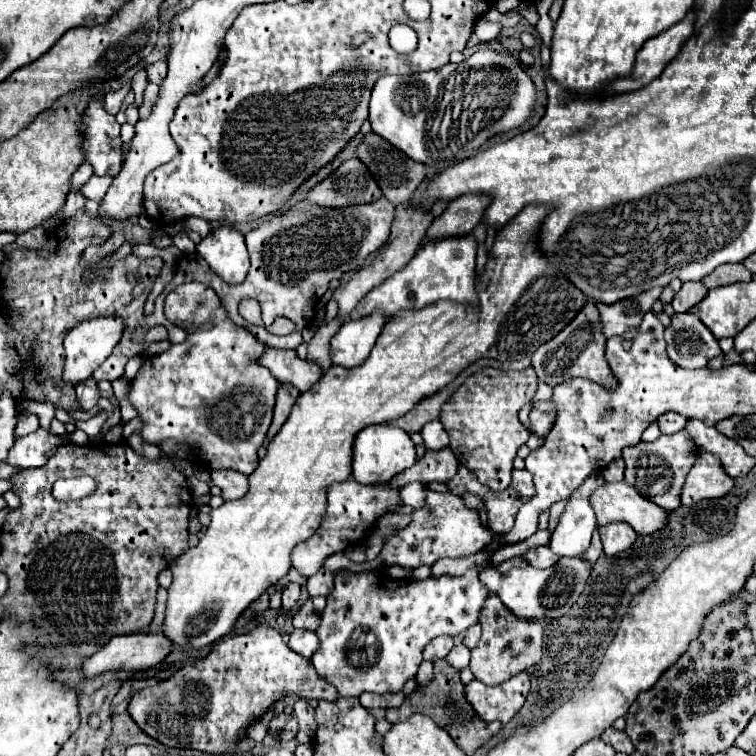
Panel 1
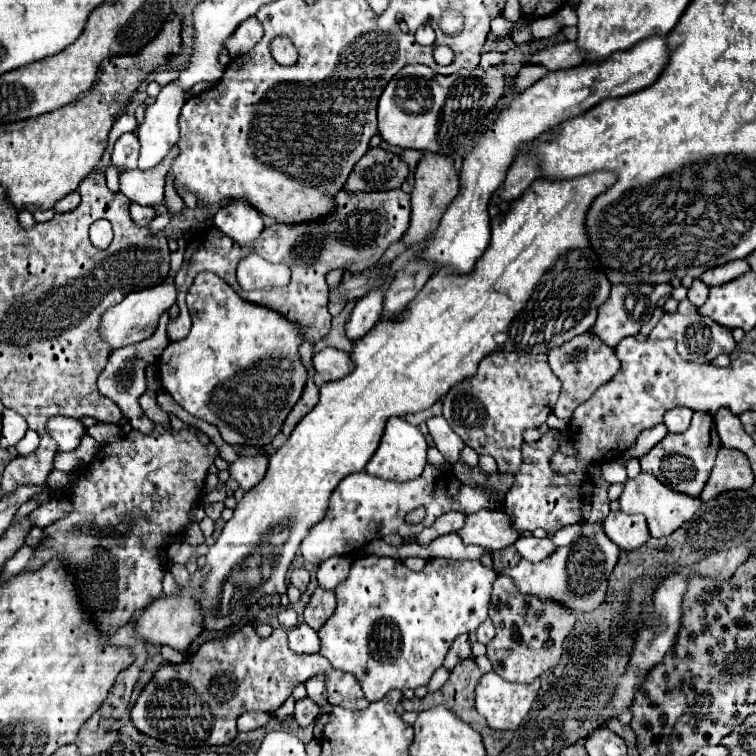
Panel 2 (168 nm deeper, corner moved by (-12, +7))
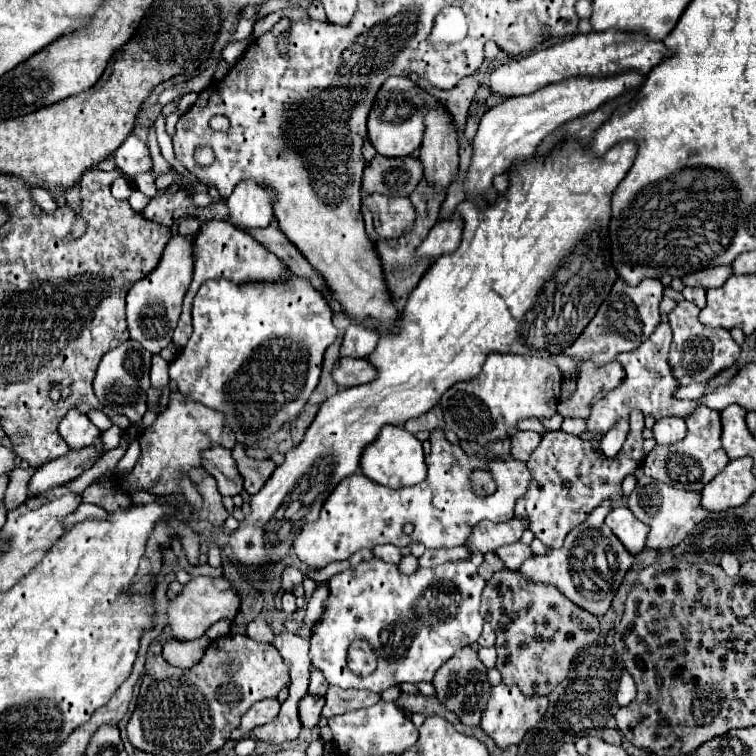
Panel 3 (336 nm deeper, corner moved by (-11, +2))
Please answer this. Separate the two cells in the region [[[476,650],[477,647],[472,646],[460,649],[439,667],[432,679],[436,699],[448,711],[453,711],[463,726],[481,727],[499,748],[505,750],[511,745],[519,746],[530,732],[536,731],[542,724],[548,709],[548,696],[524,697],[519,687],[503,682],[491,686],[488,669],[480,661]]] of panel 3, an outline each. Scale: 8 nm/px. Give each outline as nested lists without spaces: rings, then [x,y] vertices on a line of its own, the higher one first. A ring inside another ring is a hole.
[[[472,646],[460,649],[454,657],[439,667],[432,679],[436,699],[442,702],[448,711],[455,713],[460,724],[470,728],[480,725],[482,713],[486,711],[492,691],[491,682],[488,679],[488,669],[480,661],[476,650],[477,647]]]
[[[516,685],[492,686],[487,708],[482,713],[480,725],[484,733],[491,737],[495,745],[501,749],[507,749],[511,745],[518,745],[525,740],[530,732],[536,731],[548,709],[548,696],[524,697],[523,692]]]

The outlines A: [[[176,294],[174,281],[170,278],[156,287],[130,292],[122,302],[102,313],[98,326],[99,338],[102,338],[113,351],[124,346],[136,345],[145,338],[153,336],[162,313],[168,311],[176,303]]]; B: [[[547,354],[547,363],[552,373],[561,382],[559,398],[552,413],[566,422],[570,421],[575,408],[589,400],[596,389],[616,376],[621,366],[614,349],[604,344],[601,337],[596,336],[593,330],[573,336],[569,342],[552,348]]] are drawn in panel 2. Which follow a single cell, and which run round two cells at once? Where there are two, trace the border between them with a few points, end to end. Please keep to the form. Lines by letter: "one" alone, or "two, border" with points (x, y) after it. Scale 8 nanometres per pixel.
A: one
B: one

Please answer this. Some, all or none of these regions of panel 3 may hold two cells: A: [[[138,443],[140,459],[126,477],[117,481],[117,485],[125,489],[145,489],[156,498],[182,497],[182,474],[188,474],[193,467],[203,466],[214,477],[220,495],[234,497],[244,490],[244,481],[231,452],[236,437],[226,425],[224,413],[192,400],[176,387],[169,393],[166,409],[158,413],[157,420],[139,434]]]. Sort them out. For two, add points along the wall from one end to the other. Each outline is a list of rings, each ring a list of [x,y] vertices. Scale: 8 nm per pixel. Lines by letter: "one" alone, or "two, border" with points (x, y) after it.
A: two, border (230, 450), (221, 444), (211, 444), (200, 454), (201, 465)

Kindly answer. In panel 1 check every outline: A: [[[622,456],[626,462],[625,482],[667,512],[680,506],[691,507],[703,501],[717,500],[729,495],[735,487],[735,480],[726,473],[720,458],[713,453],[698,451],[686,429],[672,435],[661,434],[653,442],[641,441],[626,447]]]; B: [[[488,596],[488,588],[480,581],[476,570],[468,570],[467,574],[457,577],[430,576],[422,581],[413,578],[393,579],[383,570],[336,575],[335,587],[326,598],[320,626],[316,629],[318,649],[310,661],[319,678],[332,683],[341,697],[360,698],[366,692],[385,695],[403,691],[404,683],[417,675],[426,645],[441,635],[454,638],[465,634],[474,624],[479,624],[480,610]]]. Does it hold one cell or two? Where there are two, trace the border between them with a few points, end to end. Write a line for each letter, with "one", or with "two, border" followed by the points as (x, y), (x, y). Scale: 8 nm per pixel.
A: two, border (698, 451), (695, 462), (687, 472), (680, 491), (681, 505)
B: one

